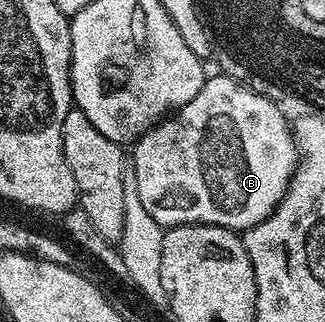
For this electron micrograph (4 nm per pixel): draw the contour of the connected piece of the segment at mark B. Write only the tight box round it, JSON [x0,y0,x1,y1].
[129,74,299,233]

